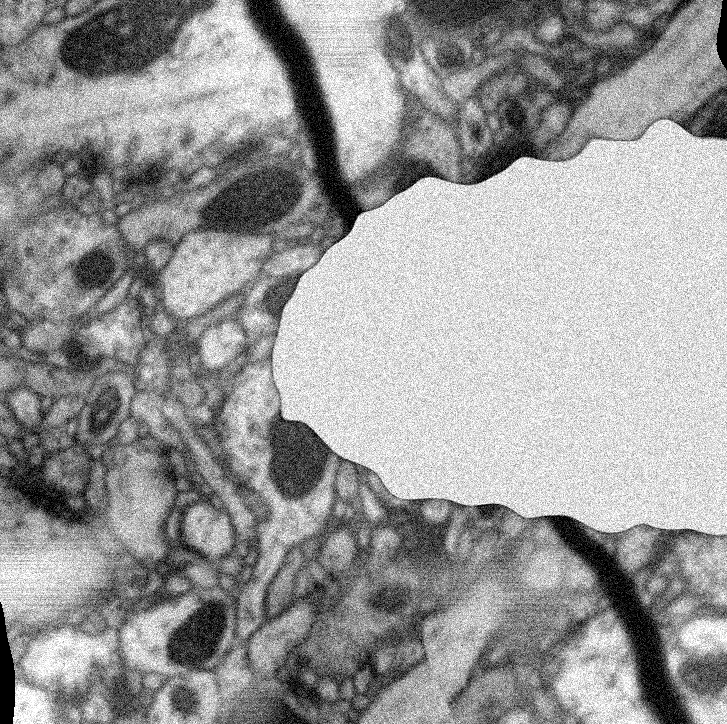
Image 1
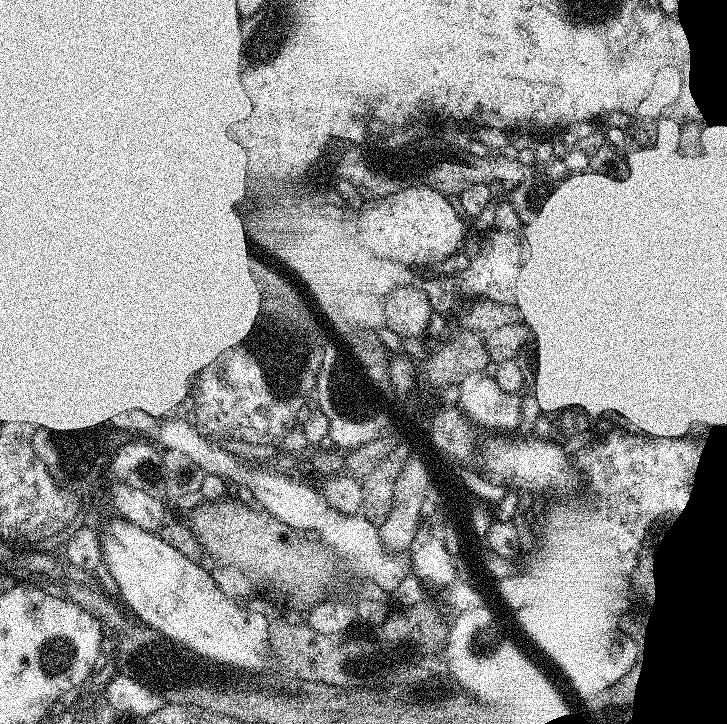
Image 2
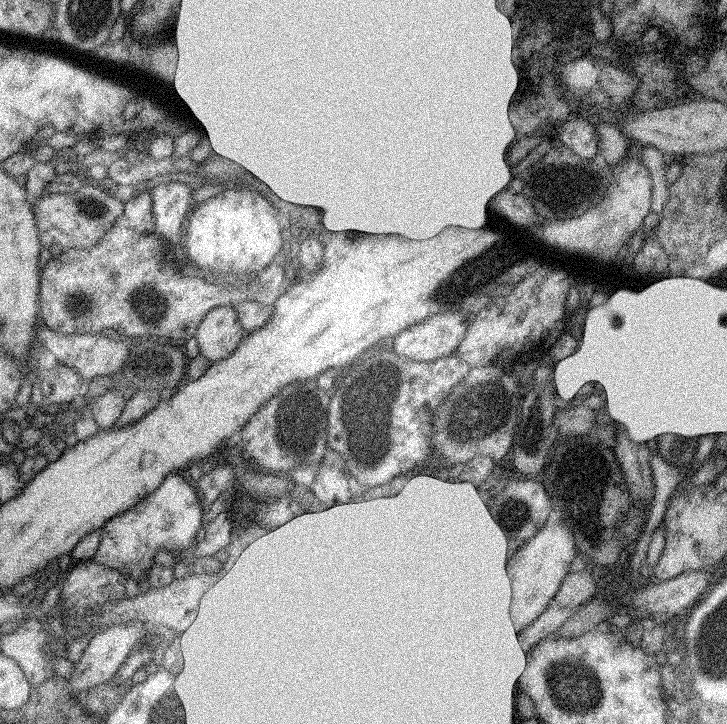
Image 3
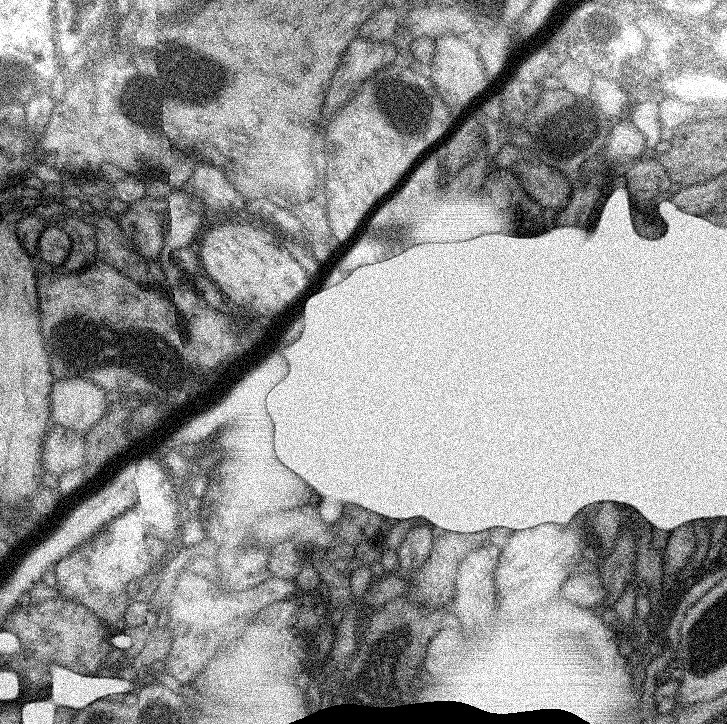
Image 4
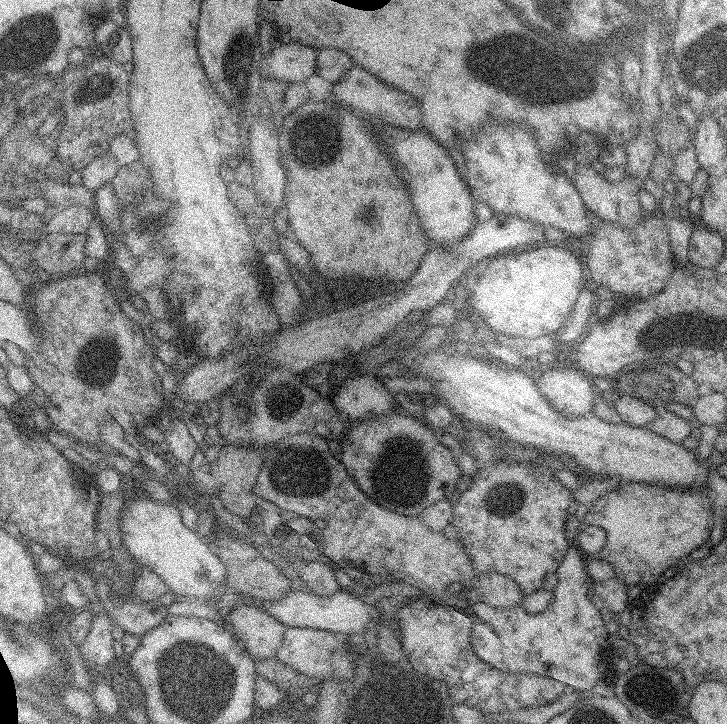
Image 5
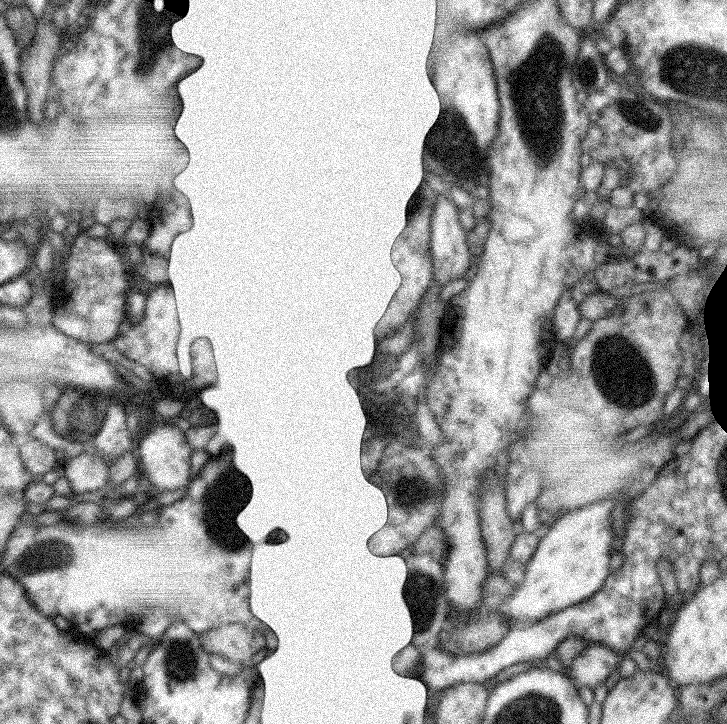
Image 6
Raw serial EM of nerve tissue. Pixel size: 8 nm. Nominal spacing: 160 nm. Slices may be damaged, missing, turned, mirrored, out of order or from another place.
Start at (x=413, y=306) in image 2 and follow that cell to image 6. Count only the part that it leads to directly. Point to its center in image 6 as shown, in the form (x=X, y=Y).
(x=165, y=455)

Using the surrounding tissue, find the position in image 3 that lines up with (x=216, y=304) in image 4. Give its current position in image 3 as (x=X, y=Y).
(x=192, y=278)

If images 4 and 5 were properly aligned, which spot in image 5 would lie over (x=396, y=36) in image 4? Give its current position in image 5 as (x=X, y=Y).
(x=311, y=66)

